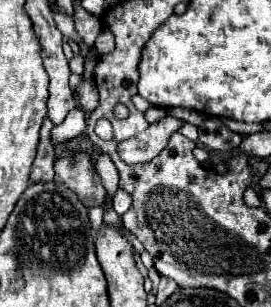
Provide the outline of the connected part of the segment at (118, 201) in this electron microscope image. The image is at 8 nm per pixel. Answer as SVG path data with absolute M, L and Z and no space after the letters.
M118 190L116 196L114 196L114 204L112 206L114 206L118 216L124 216L124 212L128 212L128 208L130 208L130 202L132 202L132 198L124 190Z

